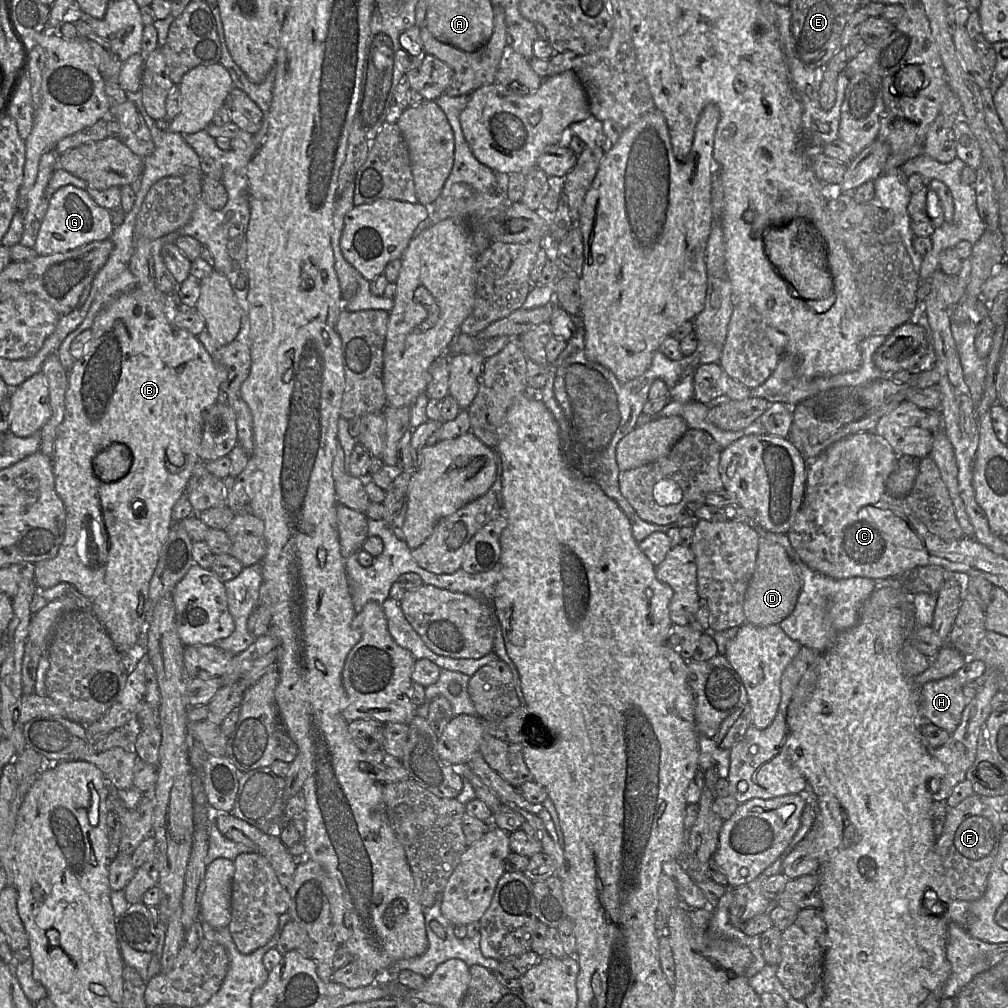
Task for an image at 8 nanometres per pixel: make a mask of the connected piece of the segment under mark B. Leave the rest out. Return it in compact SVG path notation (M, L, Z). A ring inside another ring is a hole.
M150 281L149 284L139 285L129 292L120 294L95 317L90 328L92 336L87 344L85 353L80 359L75 360L69 372L68 387L65 395L65 415L59 425L52 454L55 490L66 509L64 539L57 555L53 559L35 563L34 569L34 579L38 588L48 589L61 582L65 582L73 585L79 593L88 598L91 602L91 612L101 622L117 651L121 654L127 654L136 644L141 631L146 628L149 612L152 609L149 598L149 585L163 545L174 524L173 507L177 500L185 494L192 470L201 461L198 456L198 450L202 439L203 412L218 402L220 384L228 376L227 369L209 355L197 336L174 324L175 308L178 308L178 305L174 294L164 294L155 287L153 281ZM114 443L122 443L130 448L133 453L133 464L130 472L122 480L118 482L106 482L96 475L93 460L99 452Z

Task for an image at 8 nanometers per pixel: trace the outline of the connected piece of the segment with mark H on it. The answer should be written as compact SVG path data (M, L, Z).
M954 675L921 686L922 719L930 721L950 735L959 725L967 702L962 686Z

